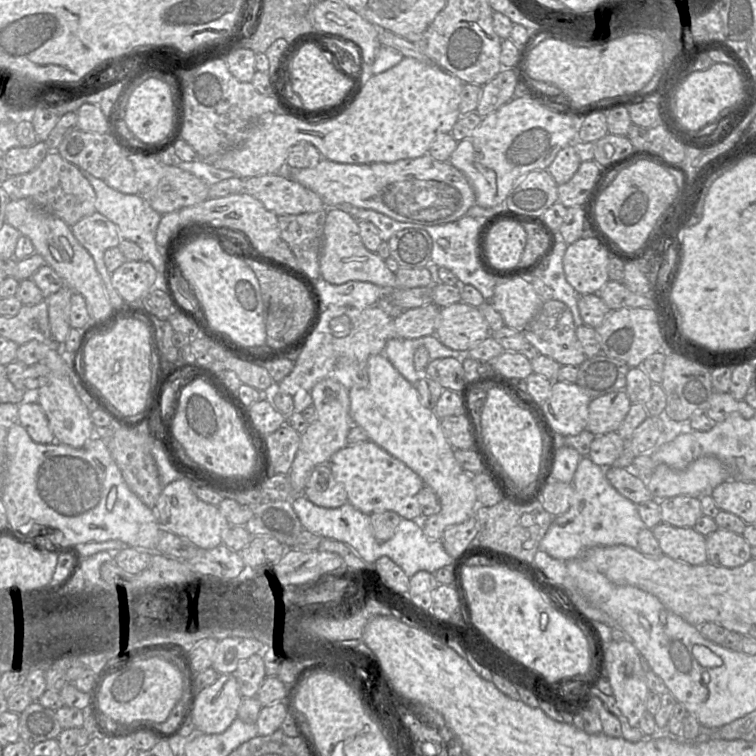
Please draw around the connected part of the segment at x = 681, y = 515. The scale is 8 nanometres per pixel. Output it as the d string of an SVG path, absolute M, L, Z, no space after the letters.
M678 495L659 501L661 522L675 527L692 528L703 515L700 499Z

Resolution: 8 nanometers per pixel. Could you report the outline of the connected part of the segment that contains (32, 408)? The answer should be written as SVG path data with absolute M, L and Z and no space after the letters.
M24 401L19 404L18 421L34 442L40 444L55 442L47 417L36 401Z

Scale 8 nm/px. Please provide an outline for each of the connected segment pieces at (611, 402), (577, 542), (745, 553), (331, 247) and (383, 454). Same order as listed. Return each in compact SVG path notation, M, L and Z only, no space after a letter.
M625 390L592 398L588 407L586 429L596 435L617 432L632 402Z
M583 456L571 482L574 495L569 509L554 517L540 542L539 550L553 558L570 560L580 557L597 546L625 545L638 548L638 534L646 526L638 513L637 505L622 496L608 481L605 468Z
M717 529L706 536L707 561L714 566L735 568L752 558L751 546L741 534Z
M327 208L319 266L320 276L330 284L341 285L349 281L363 281L383 289L395 288L395 273L376 252L367 250L360 236L358 221L339 208Z
M368 440L347 444L331 456L328 464L336 480L344 485L348 502L359 511L367 515L393 511L407 520L423 519L418 501L418 494L425 486L423 480L376 443Z

